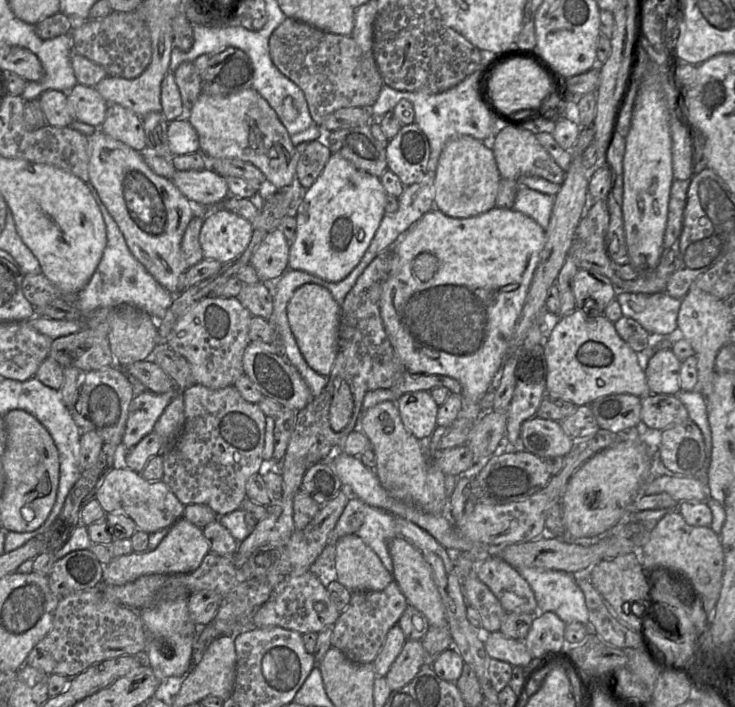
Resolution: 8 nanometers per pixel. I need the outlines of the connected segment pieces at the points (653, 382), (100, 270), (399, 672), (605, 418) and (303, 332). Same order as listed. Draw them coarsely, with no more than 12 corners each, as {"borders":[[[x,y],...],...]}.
{"borders":[[[669,348],[643,358],[650,393],[677,396],[681,362]],[[93,185],[107,241],[81,315],[134,306],[161,320],[174,295],[131,254]],[[407,640],[388,671],[394,691],[424,665],[420,640]],[[610,394],[590,404],[600,429],[641,423],[641,398]],[[298,287],[287,304],[306,363],[329,376],[340,305],[325,287]]]}

